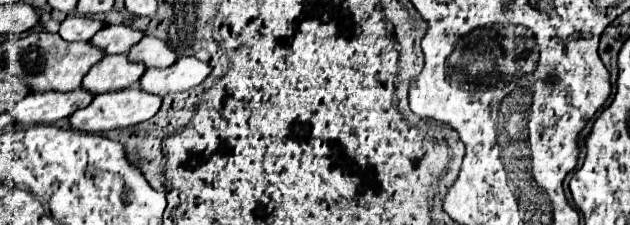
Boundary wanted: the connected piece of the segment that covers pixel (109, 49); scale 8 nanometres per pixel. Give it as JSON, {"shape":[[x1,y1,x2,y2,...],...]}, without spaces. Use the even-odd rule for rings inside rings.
{"shape":[[104,26,96,38,90,42,98,48,104,50,104,54,126,54,130,46,134,46,144,34,140,30,134,30,130,26]]}

